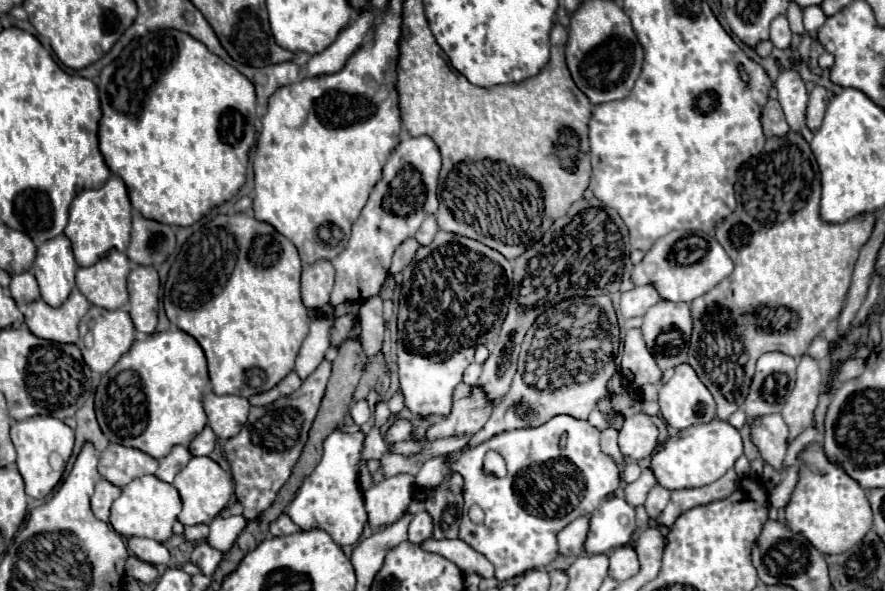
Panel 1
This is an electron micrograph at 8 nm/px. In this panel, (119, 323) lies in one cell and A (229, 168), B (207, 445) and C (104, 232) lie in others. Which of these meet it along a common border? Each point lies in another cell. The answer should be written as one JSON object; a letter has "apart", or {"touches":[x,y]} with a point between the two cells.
{"A":"apart","B":"apart","C":"apart"}

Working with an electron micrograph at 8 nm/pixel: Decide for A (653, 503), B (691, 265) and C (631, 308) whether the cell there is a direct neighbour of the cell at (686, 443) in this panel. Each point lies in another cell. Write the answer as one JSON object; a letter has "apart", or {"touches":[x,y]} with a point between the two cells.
{"A":{"touches":[664,486]},"B":"apart","C":"apart"}

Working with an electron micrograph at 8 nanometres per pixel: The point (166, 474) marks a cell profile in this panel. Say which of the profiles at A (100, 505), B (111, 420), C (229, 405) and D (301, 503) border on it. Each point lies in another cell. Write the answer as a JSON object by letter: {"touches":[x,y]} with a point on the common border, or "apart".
{"A":"apart","B":{"touches":[171,449]},"C":"apart","D":"apart"}

